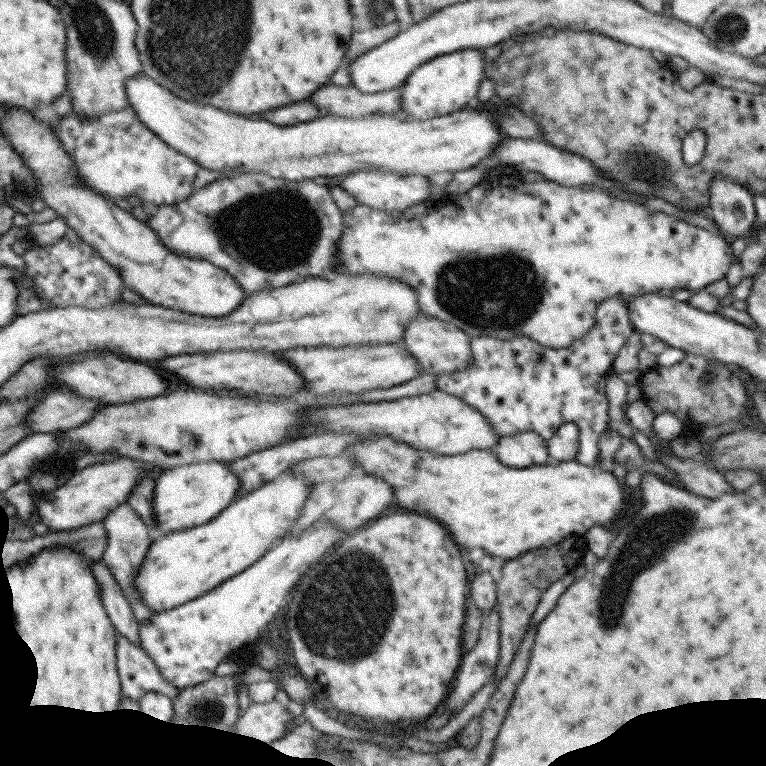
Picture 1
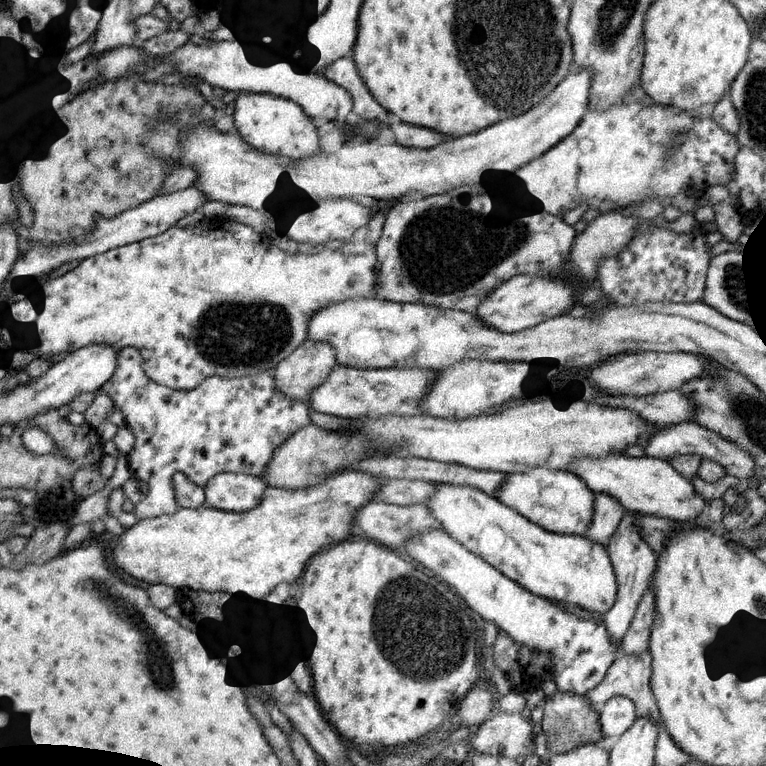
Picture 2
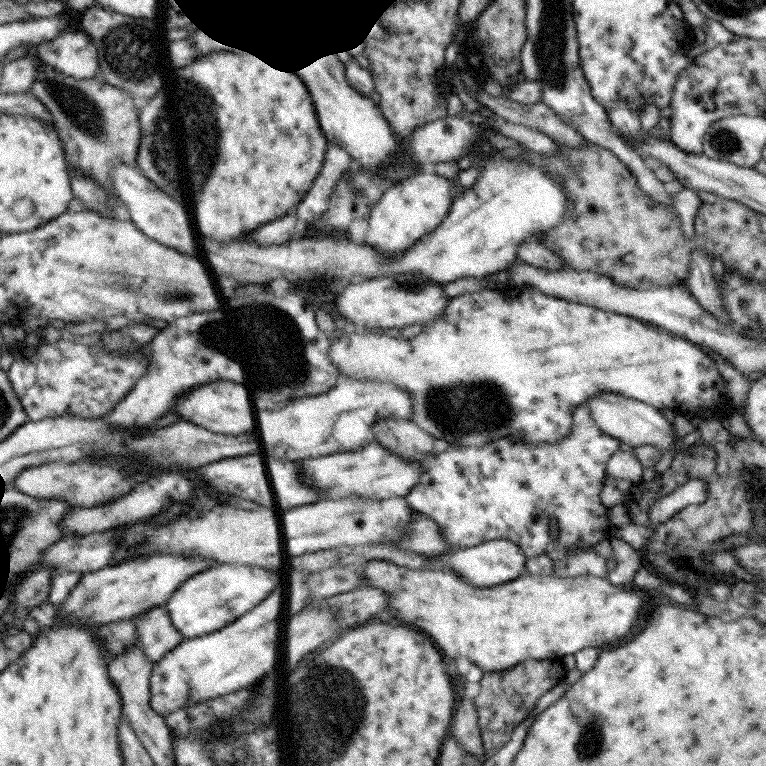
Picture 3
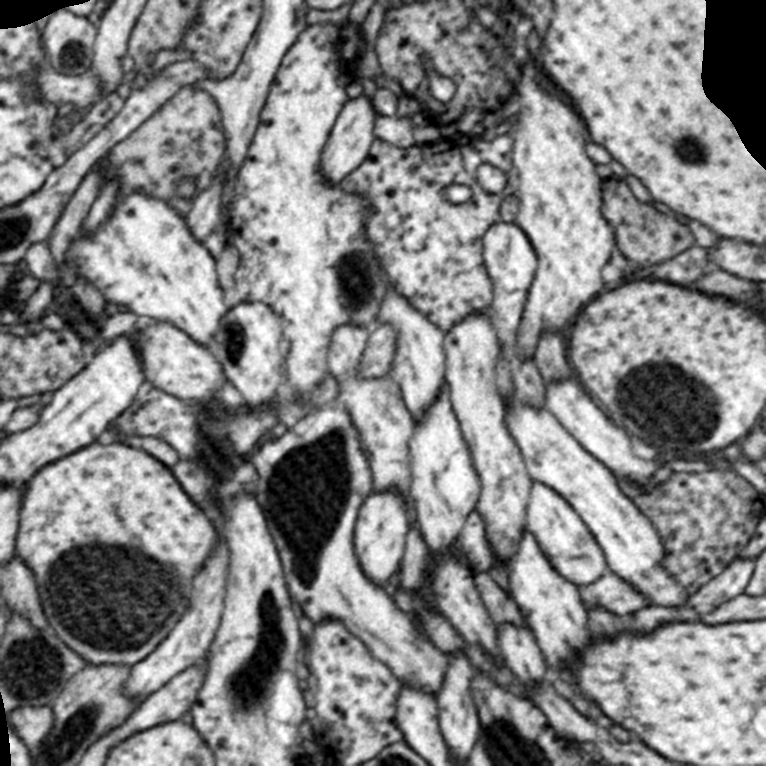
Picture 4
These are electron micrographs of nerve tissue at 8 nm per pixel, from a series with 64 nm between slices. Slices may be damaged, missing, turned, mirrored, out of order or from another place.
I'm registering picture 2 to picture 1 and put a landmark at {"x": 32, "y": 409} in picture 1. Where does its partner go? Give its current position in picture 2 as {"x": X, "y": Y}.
{"x": 709, "y": 402}

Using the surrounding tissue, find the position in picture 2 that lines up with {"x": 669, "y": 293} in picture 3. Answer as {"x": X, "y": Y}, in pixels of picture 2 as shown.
{"x": 42, "y": 242}

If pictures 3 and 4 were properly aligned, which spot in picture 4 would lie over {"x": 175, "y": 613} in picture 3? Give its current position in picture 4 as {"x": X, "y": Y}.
{"x": 584, "y": 584}

